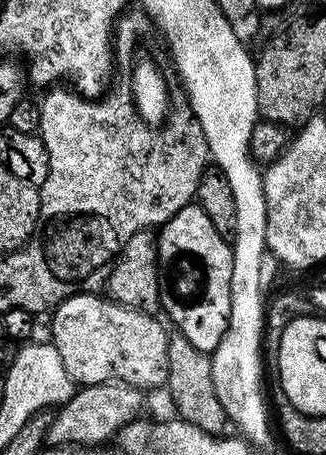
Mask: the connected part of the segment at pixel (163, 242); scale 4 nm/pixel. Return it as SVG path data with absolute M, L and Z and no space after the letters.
M191 202L187 208L181 208L168 223L161 225L158 237L158 275L162 282L160 290L161 311L166 312L165 319L175 324L177 331L196 350L213 354L216 346L220 346L220 338L224 338L226 327L230 321L232 310L232 258L234 249L227 237L221 236L212 226L212 221L197 203Z

